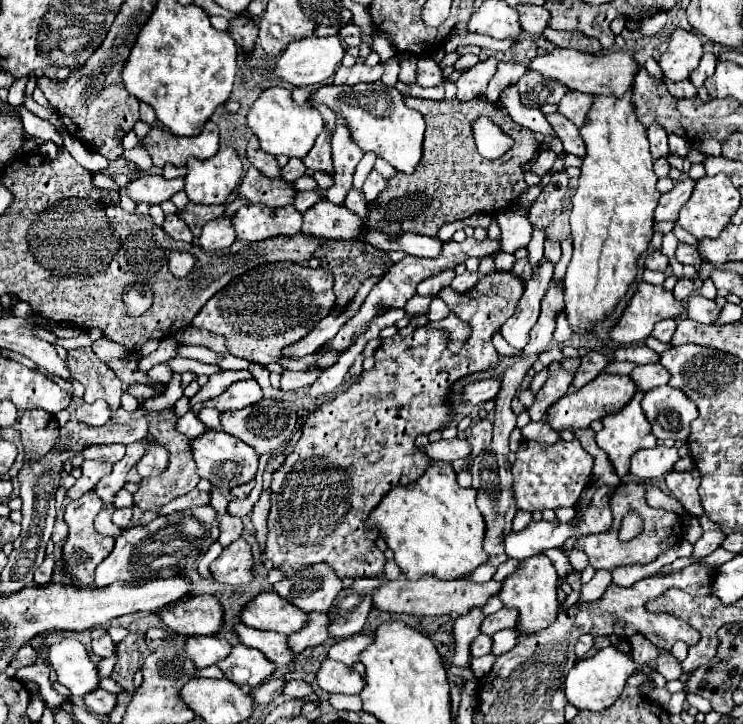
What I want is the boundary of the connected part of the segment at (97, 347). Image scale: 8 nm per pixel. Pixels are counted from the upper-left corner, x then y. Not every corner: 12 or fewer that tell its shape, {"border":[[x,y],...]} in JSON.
{"border":[[110,339],[92,343],[96,357],[122,383],[152,383],[136,369],[138,351],[128,351]]}

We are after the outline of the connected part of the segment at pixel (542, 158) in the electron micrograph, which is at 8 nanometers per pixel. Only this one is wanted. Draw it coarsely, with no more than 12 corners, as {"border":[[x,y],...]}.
{"border":[[542,149],[534,165],[526,163],[526,171],[544,175],[552,169],[556,155],[552,149]]}

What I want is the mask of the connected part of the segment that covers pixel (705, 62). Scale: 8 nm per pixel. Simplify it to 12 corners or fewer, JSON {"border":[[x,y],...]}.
{"border":[[704,53],[700,65],[690,73],[694,87],[702,87],[714,75],[714,53]]}

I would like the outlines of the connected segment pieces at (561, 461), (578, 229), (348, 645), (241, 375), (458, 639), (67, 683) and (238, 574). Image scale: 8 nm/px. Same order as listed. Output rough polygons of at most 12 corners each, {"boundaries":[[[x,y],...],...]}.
{"boundaries":[[[528,441],[512,465],[522,511],[574,507],[592,475],[578,441]],[[594,95],[564,279],[574,331],[612,313],[660,199],[630,97]],[[362,633],[336,641],[328,657],[344,665],[360,661],[360,651],[372,643]],[[248,369],[218,371],[190,399],[190,409],[218,397],[232,381],[252,379]],[[482,609],[456,617],[452,665],[470,669],[470,641],[482,631]],[[62,639],[46,661],[74,697],[98,687],[84,645]],[[244,539],[224,547],[210,563],[216,581],[244,585],[252,579],[252,551]]]}

